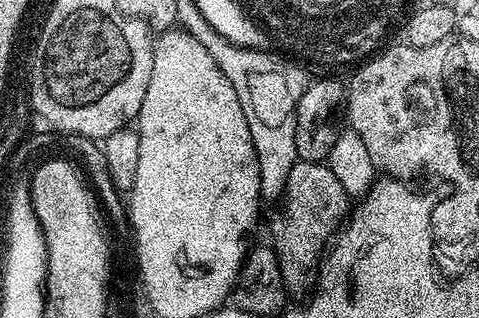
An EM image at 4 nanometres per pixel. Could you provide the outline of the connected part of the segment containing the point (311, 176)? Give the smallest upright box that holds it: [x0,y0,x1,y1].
[269,160,352,298]

